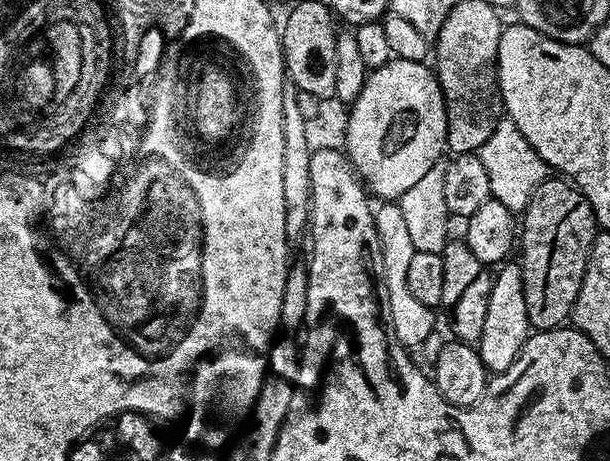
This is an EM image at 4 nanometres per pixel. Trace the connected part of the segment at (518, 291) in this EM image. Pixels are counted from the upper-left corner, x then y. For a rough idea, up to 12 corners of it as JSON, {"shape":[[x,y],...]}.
{"shape":[[521,265],[490,283],[476,343],[491,375],[512,368],[532,333]]}

